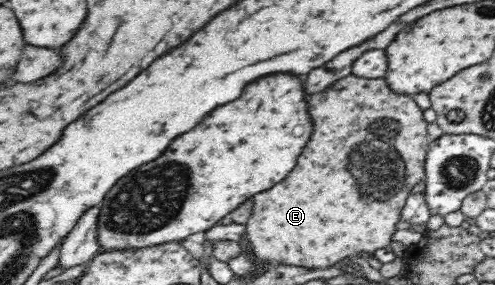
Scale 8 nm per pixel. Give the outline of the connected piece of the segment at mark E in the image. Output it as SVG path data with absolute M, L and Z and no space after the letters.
M349 75L345 79L339 79L337 83L333 83L323 93L317 93L317 95L309 97L309 113L313 117L315 131L313 131L307 147L303 149L303 153L301 153L301 157L297 161L297 167L281 183L273 185L265 193L257 193L253 197L253 201L255 201L253 215L246 223L244 240L249 242L248 245L250 245L251 251L255 253L258 259L263 260L265 263L273 263L273 267L283 264L297 265L307 269L325 269L325 267L339 264L339 261L345 259L345 257L353 257L353 255L359 255L363 251L372 256L377 249L387 248L387 245L392 242L391 237L396 231L395 225L399 223L399 213L401 213L406 199L410 196L411 189L425 179L424 158L429 144L429 135L427 133L428 121L424 118L424 110L409 95L393 93L385 79L365 79L365 77L357 77L357 75Z

